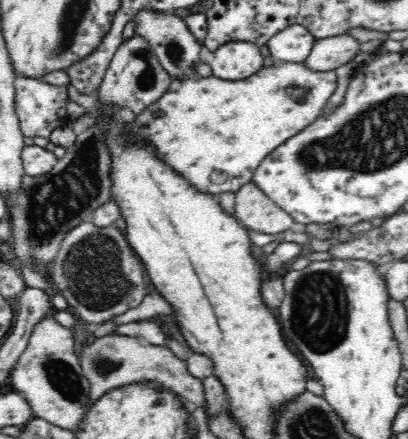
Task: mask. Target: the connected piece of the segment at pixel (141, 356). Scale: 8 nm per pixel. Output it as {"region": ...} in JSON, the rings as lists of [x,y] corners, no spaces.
{"region":[[[120,332],[97,337],[95,342],[82,345],[79,362],[84,375],[90,381],[90,401],[98,399],[115,388],[138,383],[138,380],[156,382],[178,394],[189,405],[205,409],[202,380],[188,371],[186,362],[170,348],[157,345],[142,345],[140,340]]]}

